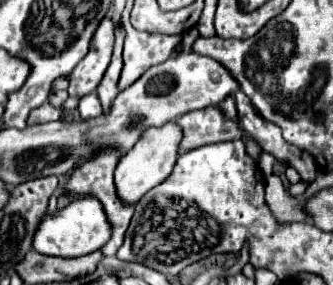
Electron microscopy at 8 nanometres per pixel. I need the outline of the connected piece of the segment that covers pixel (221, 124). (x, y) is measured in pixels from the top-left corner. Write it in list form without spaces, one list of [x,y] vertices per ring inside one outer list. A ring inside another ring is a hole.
[[[206,107],[194,113],[186,113],[176,123],[184,129],[180,153],[210,143],[234,141],[244,135],[244,129],[236,121],[228,119],[218,107]]]

